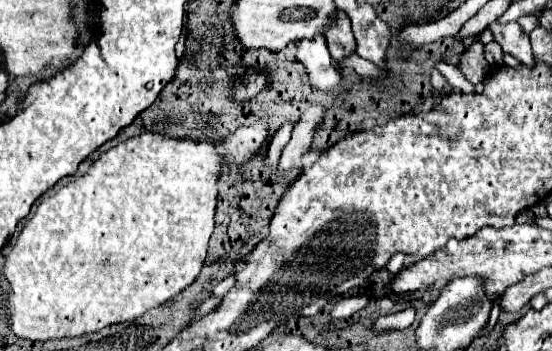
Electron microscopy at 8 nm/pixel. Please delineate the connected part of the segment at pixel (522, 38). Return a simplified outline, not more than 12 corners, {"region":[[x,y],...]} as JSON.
{"region":[[517,21],[489,25],[503,53],[535,67],[529,35]]}

